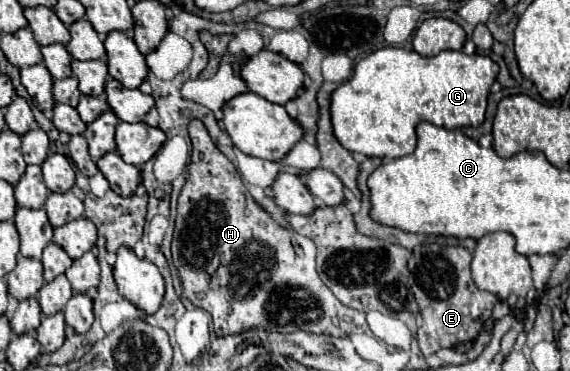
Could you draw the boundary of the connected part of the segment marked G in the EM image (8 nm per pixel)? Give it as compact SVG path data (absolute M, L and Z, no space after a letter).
M383 47L383 49L377 49L375 53L371 53L369 57L361 59L357 65L355 65L355 71L351 75L351 79L343 85L339 85L333 95L331 95L331 121L333 121L333 133L335 137L339 139L339 143L353 151L353 153L363 153L363 155L369 155L369 157L381 157L381 159L395 159L395 157L403 157L403 155L409 155L411 151L415 151L415 143L417 143L417 131L415 127L421 123L421 121L427 121L427 123L433 123L437 127L445 127L445 129L455 129L455 127L479 127L485 119L485 109L487 109L487 97L489 97L489 89L491 85L495 83L497 79L497 73L499 73L499 65L487 57L487 55L465 55L463 51L441 51L439 55L435 57L421 57L417 51L407 51L403 47Z

